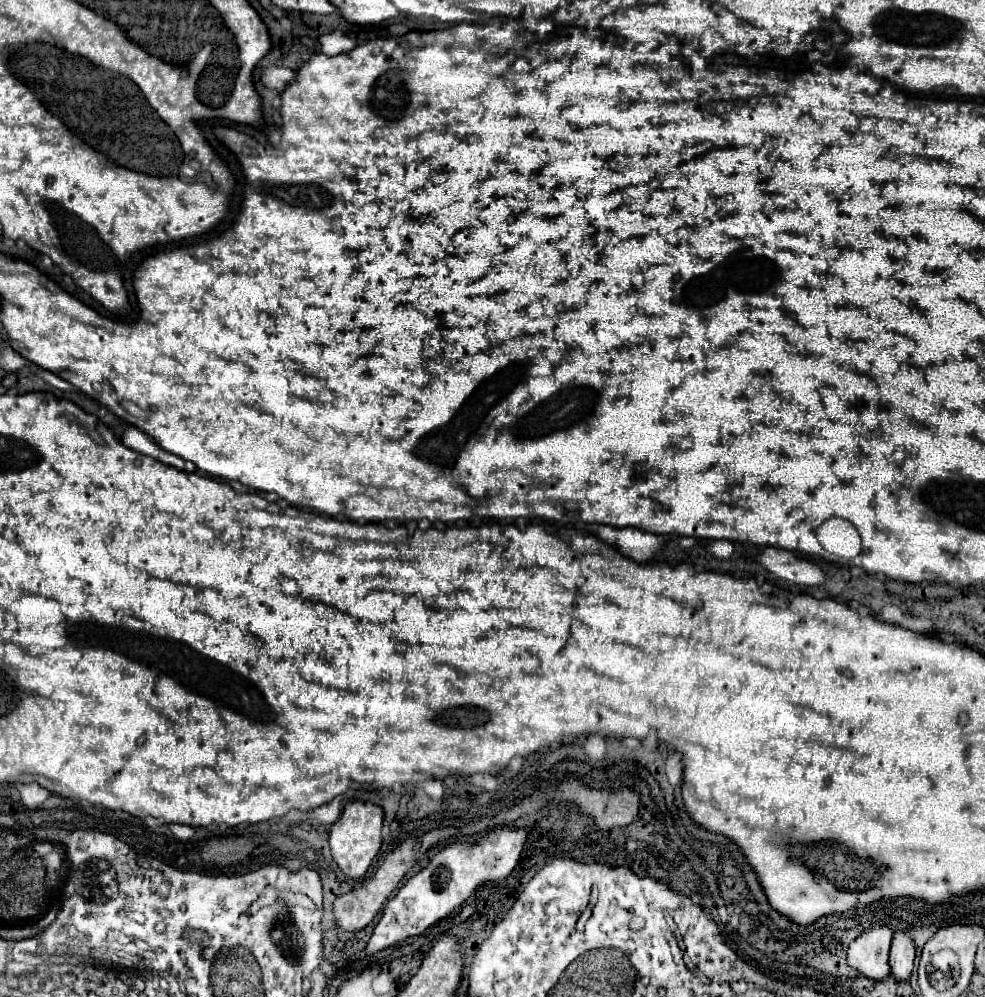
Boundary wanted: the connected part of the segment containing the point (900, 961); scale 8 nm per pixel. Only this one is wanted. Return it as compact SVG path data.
M896 931L890 949L890 969L894 977L898 977L900 981L908 979L914 965L914 957L916 957L914 941L904 931Z

